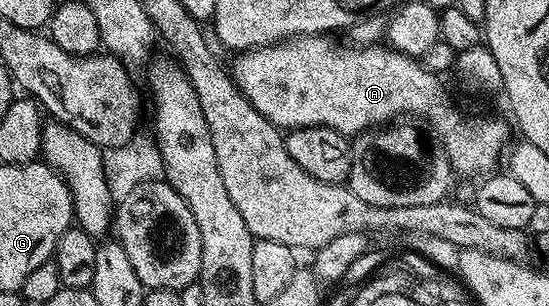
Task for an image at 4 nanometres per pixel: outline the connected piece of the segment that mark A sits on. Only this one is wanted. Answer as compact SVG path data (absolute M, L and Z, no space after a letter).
M307 34L286 38L285 41L275 42L272 46L256 46L253 50L238 53L237 63L231 66L232 79L243 96L263 117L286 131L298 130L304 126L327 126L340 134L356 136L406 116L412 116L414 119L426 118L433 125L433 130L445 149L442 150L444 157L449 159L450 166L458 175L488 176L498 169L497 161L500 160L501 153L503 158L510 145L508 121L505 123L493 114L464 114L449 99L449 94L441 83L442 75L431 73L421 60L411 57L410 54L400 54L385 44L359 47L344 41L336 42L333 38L336 37Z

